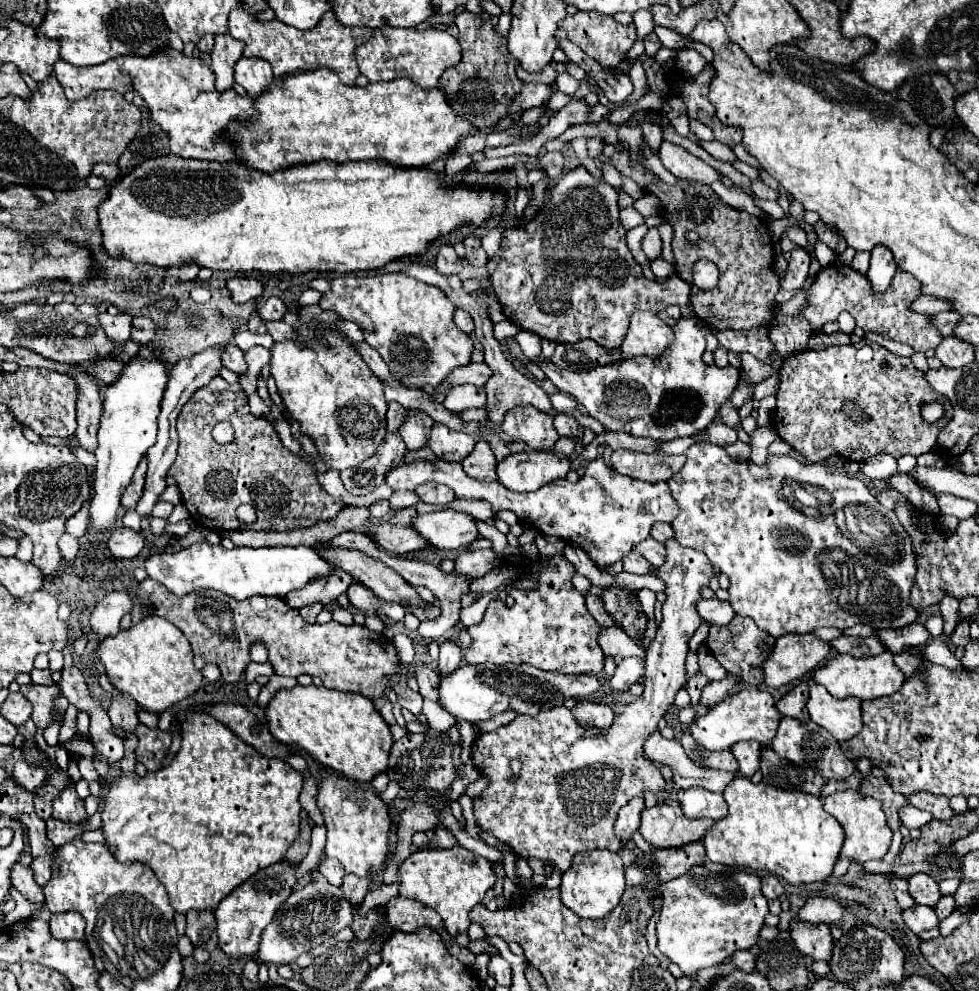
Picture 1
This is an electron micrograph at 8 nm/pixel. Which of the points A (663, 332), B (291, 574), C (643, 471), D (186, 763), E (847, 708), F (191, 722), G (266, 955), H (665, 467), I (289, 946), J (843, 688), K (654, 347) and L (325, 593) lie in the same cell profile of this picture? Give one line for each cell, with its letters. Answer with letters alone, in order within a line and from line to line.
A K
B
C H
D F
E
G I
J
L

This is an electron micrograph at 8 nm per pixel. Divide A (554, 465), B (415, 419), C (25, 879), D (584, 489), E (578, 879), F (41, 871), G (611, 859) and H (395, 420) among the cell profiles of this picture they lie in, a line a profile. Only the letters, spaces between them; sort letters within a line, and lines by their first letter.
A
B
C
D
E G
F
H

